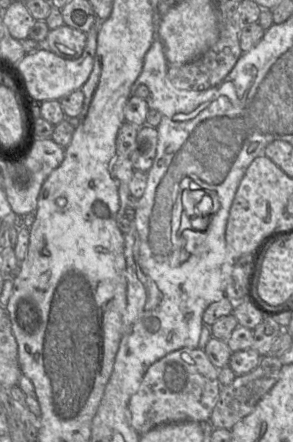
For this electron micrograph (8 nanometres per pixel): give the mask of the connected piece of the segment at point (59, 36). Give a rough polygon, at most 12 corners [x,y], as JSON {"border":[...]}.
{"border":[[64,24],[43,44],[74,60],[83,54],[86,33]]}

